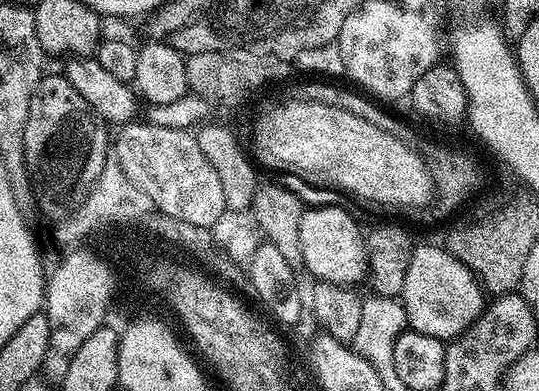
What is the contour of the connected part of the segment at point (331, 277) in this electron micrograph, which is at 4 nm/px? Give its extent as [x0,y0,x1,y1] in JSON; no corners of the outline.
[301,206,368,287]

